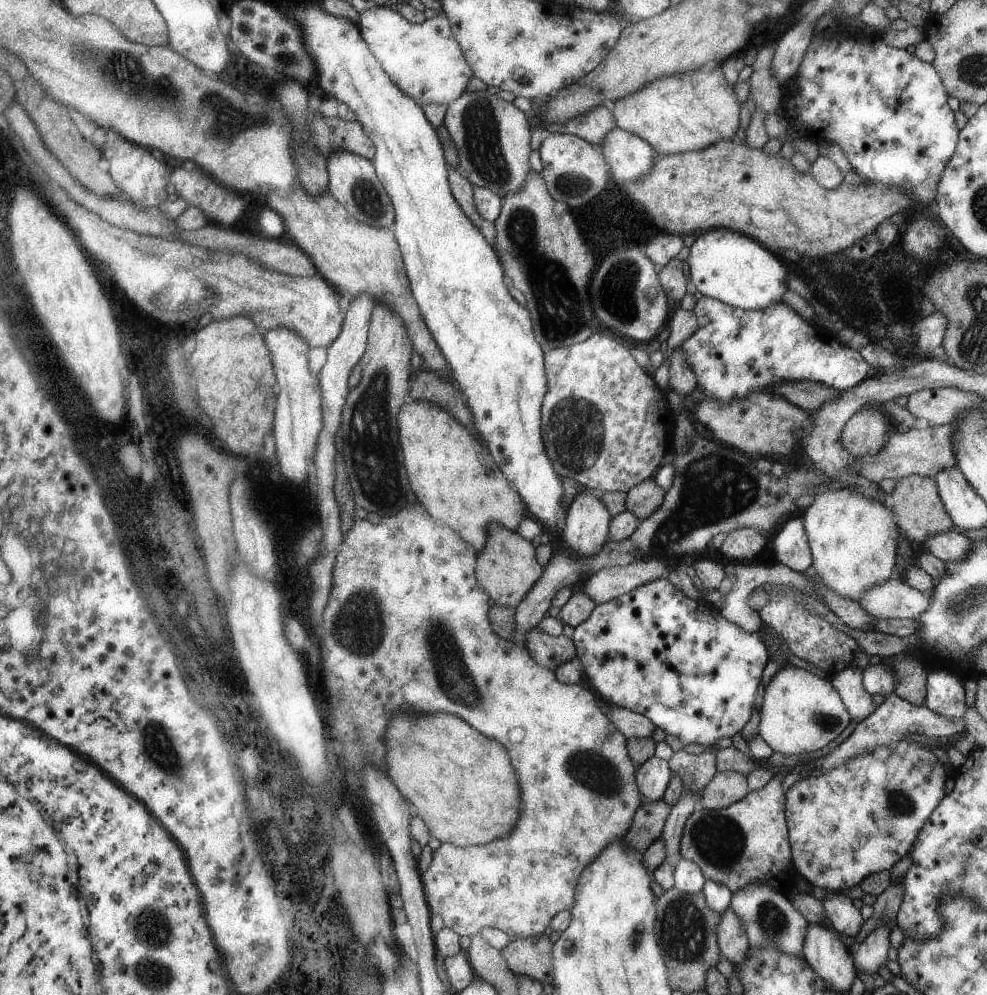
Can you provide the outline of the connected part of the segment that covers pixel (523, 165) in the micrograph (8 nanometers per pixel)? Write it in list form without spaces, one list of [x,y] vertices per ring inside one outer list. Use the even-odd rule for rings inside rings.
[[[486,91],[465,92],[460,99],[447,106],[443,126],[456,146],[458,165],[466,171],[473,187],[488,188],[500,198],[515,194],[524,187],[526,178],[531,174],[530,124],[514,104],[508,104],[498,94],[488,94]]]

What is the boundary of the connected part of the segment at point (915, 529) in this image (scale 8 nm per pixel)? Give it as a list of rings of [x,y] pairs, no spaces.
[[[911,475],[896,483],[896,488],[889,496],[890,509],[895,514],[902,536],[909,542],[923,544],[932,536],[953,530],[954,522],[943,506],[938,486],[934,479],[922,475]]]

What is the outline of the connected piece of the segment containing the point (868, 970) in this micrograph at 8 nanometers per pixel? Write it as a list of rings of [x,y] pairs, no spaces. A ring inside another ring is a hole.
[[[879,925],[868,935],[862,935],[858,950],[852,953],[855,967],[866,975],[878,974],[880,968],[886,965],[890,950],[889,935],[892,928],[889,925]]]

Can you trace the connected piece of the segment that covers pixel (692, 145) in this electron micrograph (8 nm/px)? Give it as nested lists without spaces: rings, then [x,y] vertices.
[[[720,66],[714,67],[712,72],[702,68],[692,73],[663,77],[648,84],[638,93],[610,104],[609,107],[618,127],[650,143],[658,156],[708,149],[718,142],[732,140],[740,128],[738,98],[734,96],[732,86],[724,80]]]

